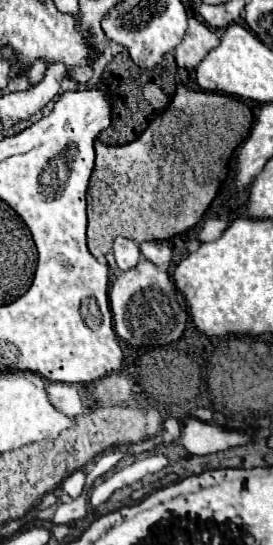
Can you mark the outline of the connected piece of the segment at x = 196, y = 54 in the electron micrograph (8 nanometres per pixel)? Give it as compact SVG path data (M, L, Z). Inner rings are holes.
M189 18L189 30L183 42L175 48L175 62L181 68L195 68L213 48L217 48L219 36L213 28L203 24L199 18Z

